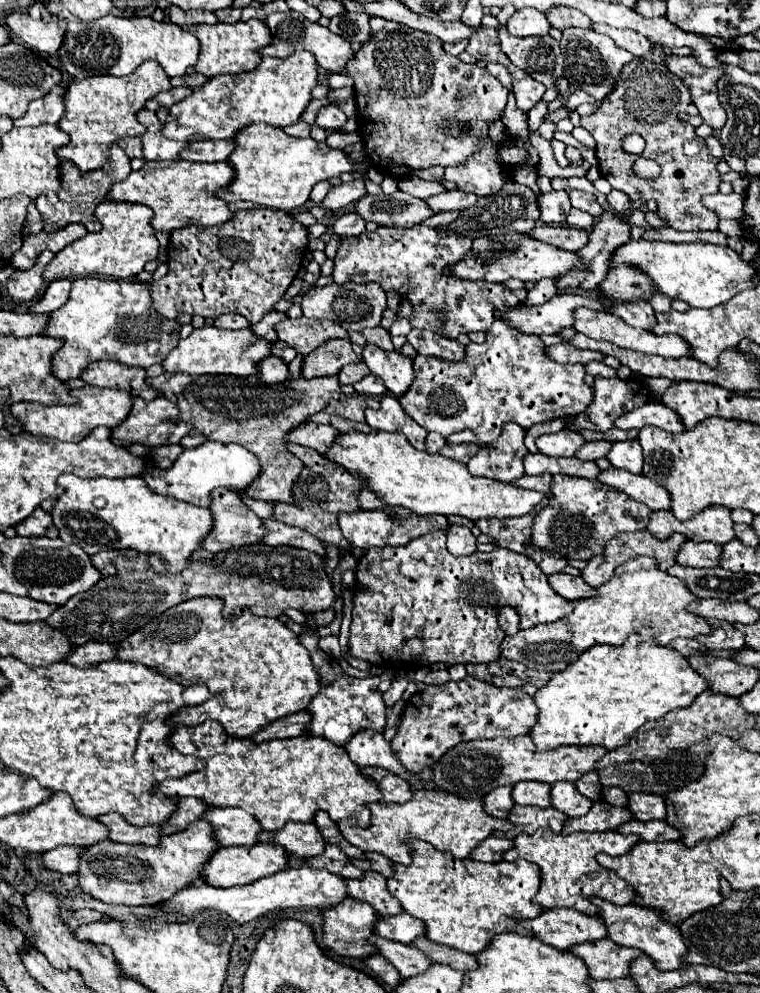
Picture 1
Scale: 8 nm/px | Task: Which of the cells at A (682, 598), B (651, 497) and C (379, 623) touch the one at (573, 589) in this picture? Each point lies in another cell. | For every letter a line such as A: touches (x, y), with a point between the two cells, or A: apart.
A: touches (586, 597)
B: apart
C: touches (556, 590)

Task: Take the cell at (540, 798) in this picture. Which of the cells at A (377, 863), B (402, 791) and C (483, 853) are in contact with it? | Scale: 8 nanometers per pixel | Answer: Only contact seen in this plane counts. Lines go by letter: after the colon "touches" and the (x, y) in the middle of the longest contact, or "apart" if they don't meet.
A: apart
B: apart
C: apart

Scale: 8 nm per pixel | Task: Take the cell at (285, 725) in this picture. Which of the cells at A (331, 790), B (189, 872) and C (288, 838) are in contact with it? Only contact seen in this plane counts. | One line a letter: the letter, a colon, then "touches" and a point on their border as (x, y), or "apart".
A: touches (278, 738)
B: apart
C: apart

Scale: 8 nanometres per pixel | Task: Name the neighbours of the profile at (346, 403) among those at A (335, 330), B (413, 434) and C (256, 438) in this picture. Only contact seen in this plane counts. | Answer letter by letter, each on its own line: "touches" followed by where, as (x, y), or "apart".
A: apart
B: touches (364, 415)
C: touches (334, 399)

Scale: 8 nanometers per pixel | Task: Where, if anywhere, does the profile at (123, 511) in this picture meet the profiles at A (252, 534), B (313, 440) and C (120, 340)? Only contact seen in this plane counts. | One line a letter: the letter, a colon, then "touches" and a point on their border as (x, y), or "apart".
A: touches (211, 528)
B: apart
C: apart

